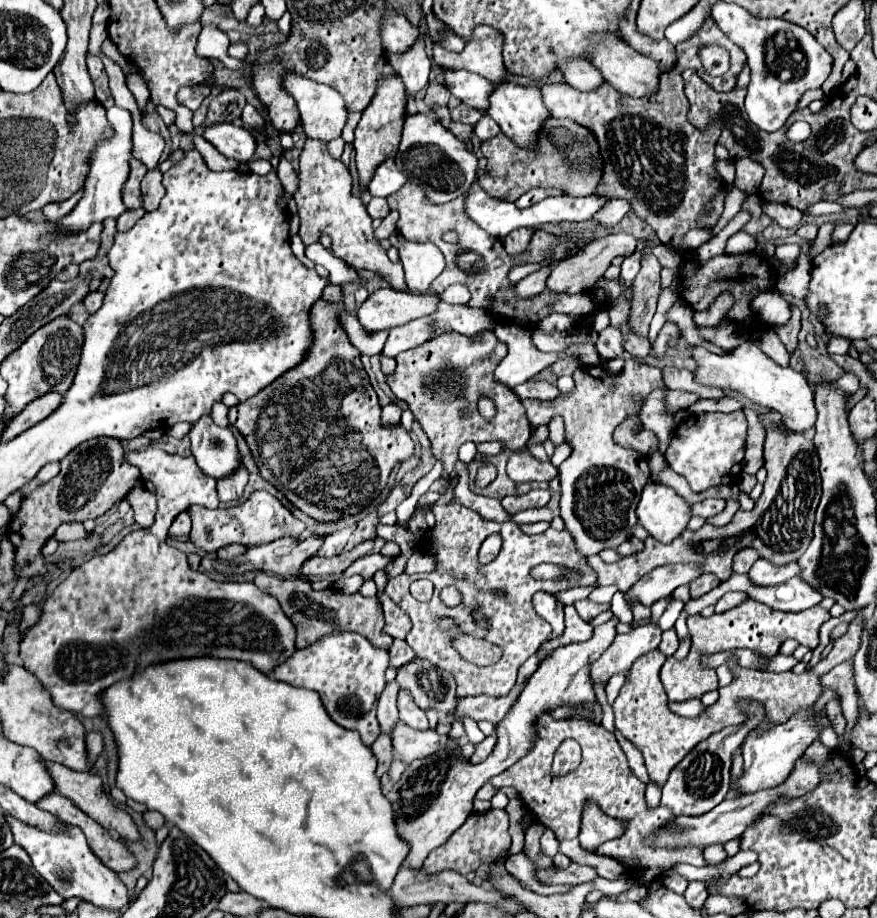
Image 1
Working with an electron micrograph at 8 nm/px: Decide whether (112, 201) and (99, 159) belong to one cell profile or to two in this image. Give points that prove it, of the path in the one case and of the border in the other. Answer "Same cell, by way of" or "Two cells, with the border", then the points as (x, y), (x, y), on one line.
Same cell, by way of (105, 180)

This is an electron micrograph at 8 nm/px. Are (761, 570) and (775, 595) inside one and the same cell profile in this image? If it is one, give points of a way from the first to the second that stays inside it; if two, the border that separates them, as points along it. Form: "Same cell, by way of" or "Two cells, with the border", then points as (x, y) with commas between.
Two cells, with the border (746, 571), (750, 582), (754, 586), (759, 587), (777, 586), (787, 582), (790, 578), (798, 576)

